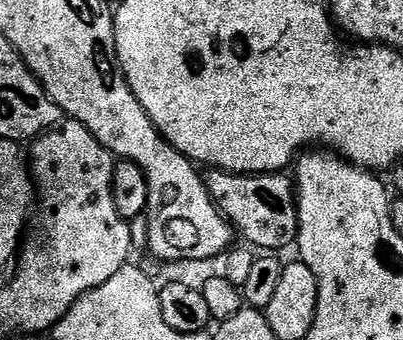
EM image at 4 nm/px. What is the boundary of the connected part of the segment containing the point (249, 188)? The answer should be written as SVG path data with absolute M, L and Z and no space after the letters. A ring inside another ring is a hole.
M241 172L207 173L206 183L210 198L220 213L228 219L237 233L245 236L253 249L276 254L298 240L298 197L293 177L288 174L244 176Z

